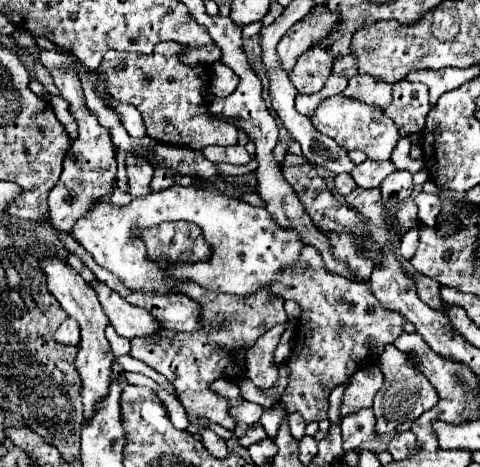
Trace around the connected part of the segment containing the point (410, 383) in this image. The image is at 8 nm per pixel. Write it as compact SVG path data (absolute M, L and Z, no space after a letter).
M395 345L385 347L385 351L377 359L377 365L385 375L385 383L373 401L373 411L377 417L377 433L391 433L399 423L415 421L425 411L433 409L439 401L435 387L425 379L425 375L421 375L421 371L413 369L403 361L405 361L405 355Z

